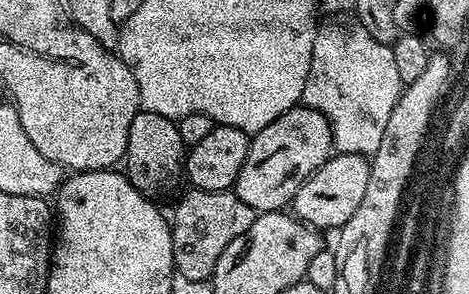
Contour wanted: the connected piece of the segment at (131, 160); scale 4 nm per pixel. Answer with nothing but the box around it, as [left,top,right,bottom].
[124,110,188,199]

